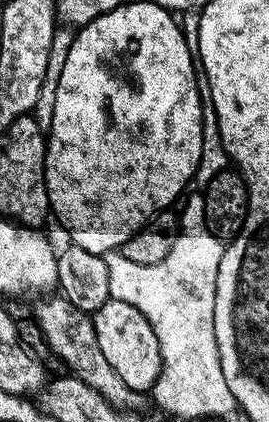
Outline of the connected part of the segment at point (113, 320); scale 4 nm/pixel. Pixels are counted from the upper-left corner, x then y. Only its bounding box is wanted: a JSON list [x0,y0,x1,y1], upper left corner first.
[92,297,162,392]

